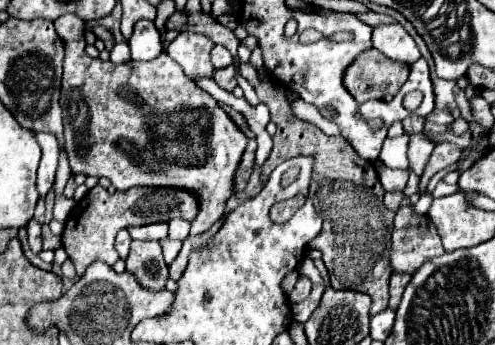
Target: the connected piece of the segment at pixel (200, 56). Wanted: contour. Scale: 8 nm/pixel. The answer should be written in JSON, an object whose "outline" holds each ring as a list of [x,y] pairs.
{"outline":[[[180,33],[166,49],[166,53],[184,69],[190,79],[196,77],[212,77],[214,67],[210,63],[210,43],[208,37],[198,33]]]}

